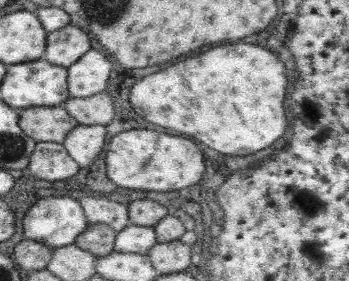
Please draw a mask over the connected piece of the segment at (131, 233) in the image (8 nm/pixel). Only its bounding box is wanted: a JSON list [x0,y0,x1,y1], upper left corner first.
[114,224,156,255]

